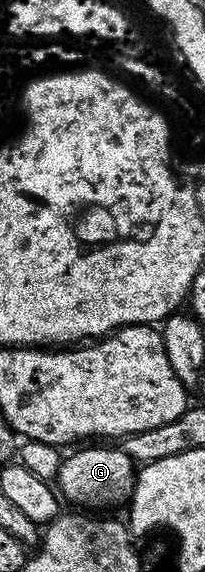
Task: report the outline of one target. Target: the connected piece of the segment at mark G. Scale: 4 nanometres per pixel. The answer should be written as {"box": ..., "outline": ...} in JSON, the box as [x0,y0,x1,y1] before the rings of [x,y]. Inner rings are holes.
{"box":[55,444,137,508],"outline":[[[97,444],[95,448],[83,448],[71,456],[66,455],[60,464],[55,479],[60,495],[68,502],[79,504],[81,508],[103,508],[122,502],[126,503],[136,486],[137,466],[122,448],[109,448],[107,444]]]}

